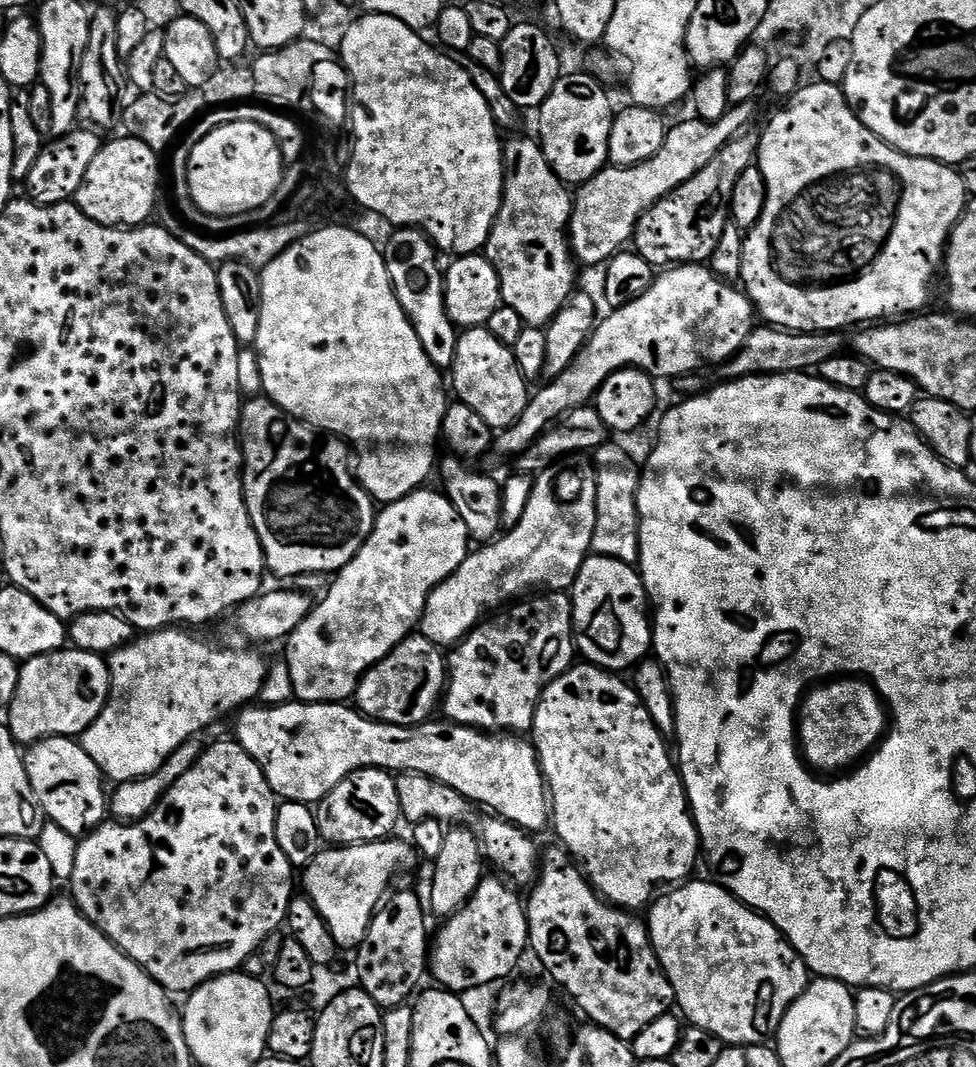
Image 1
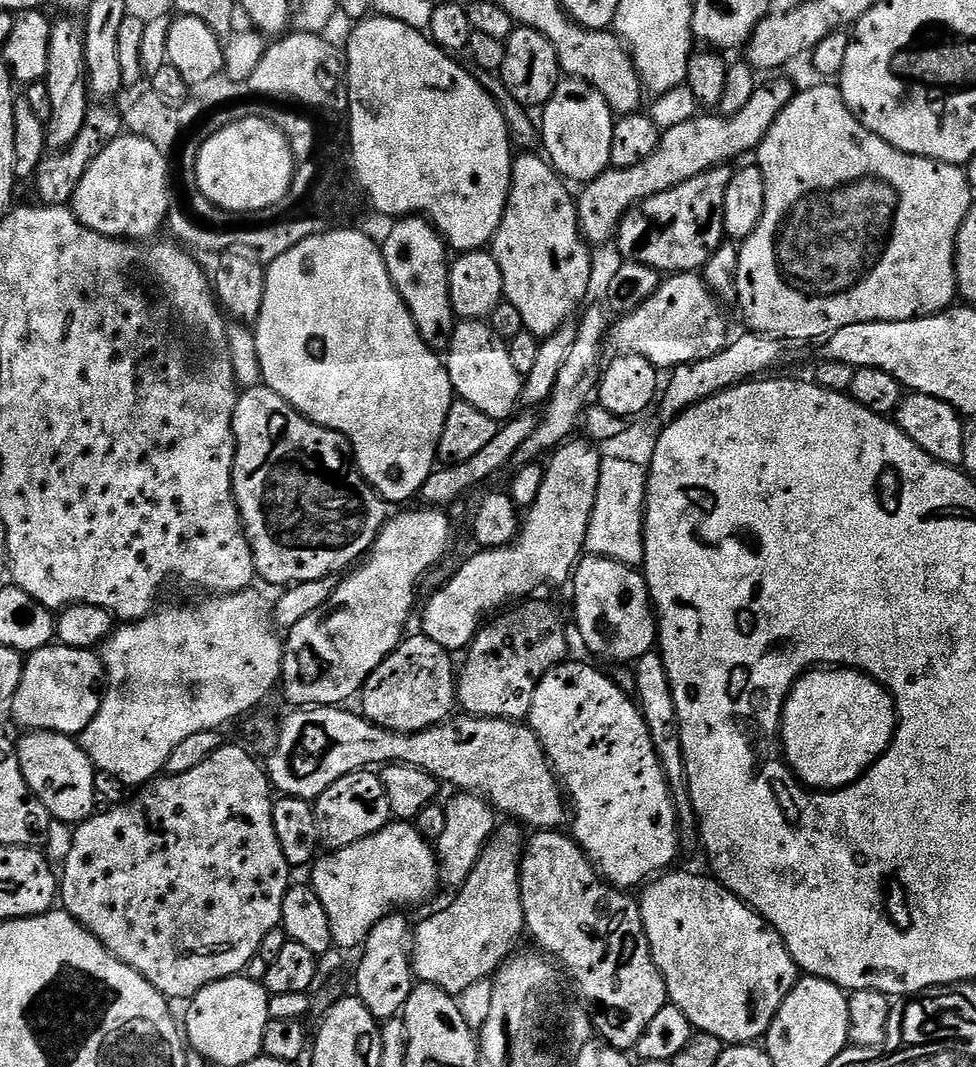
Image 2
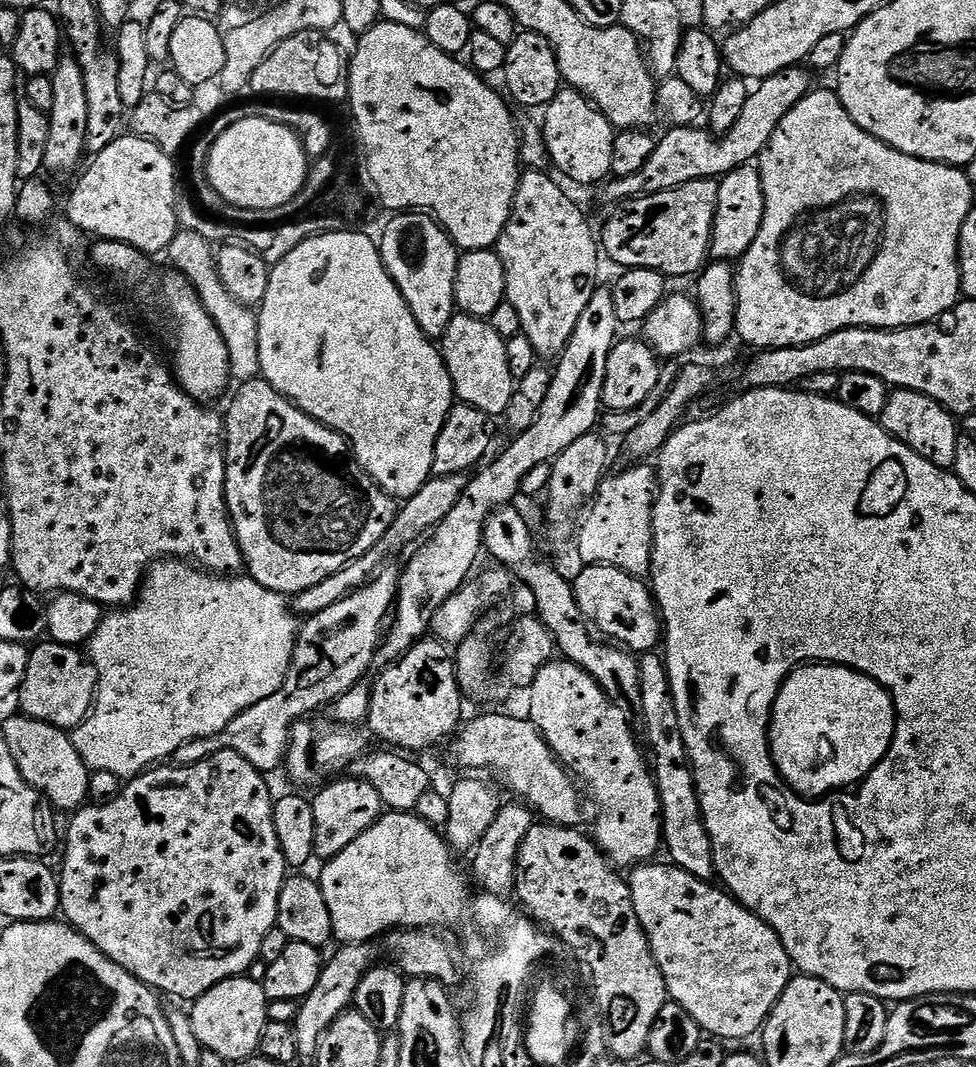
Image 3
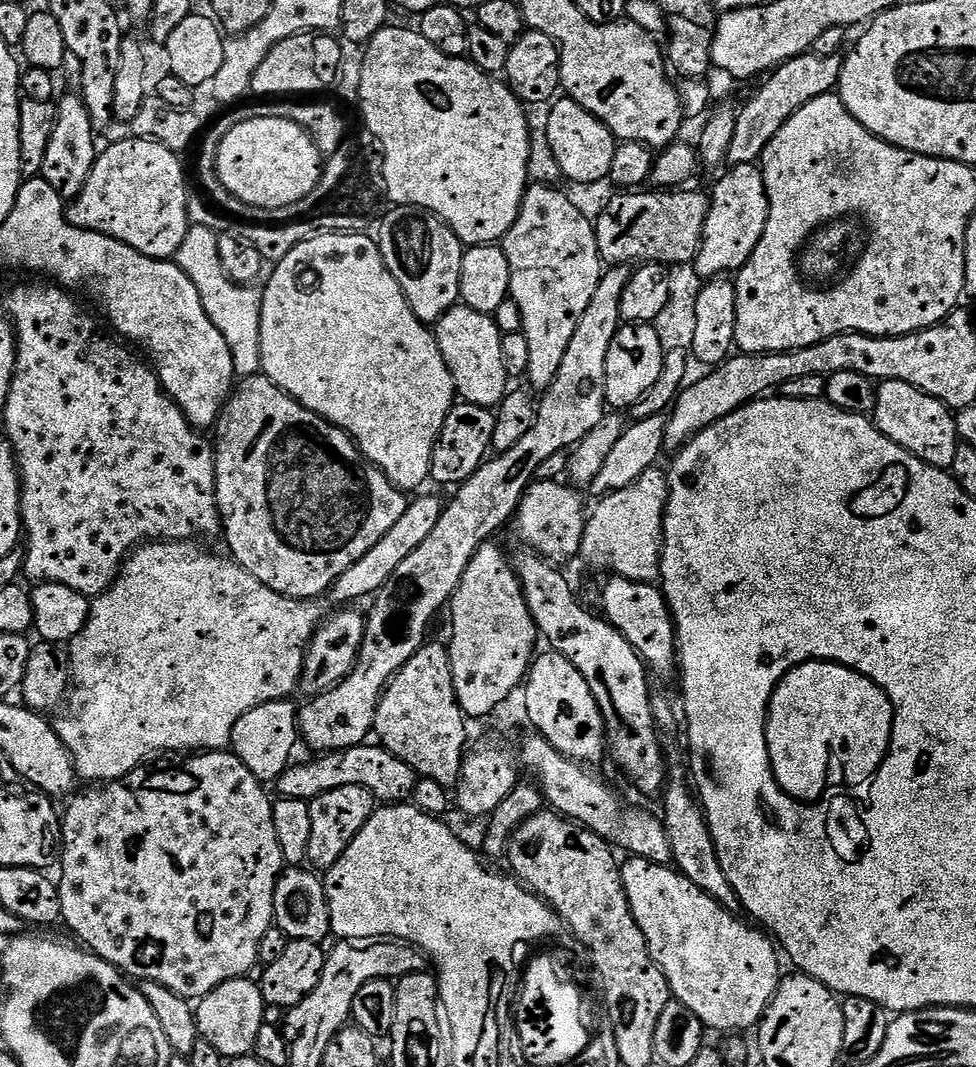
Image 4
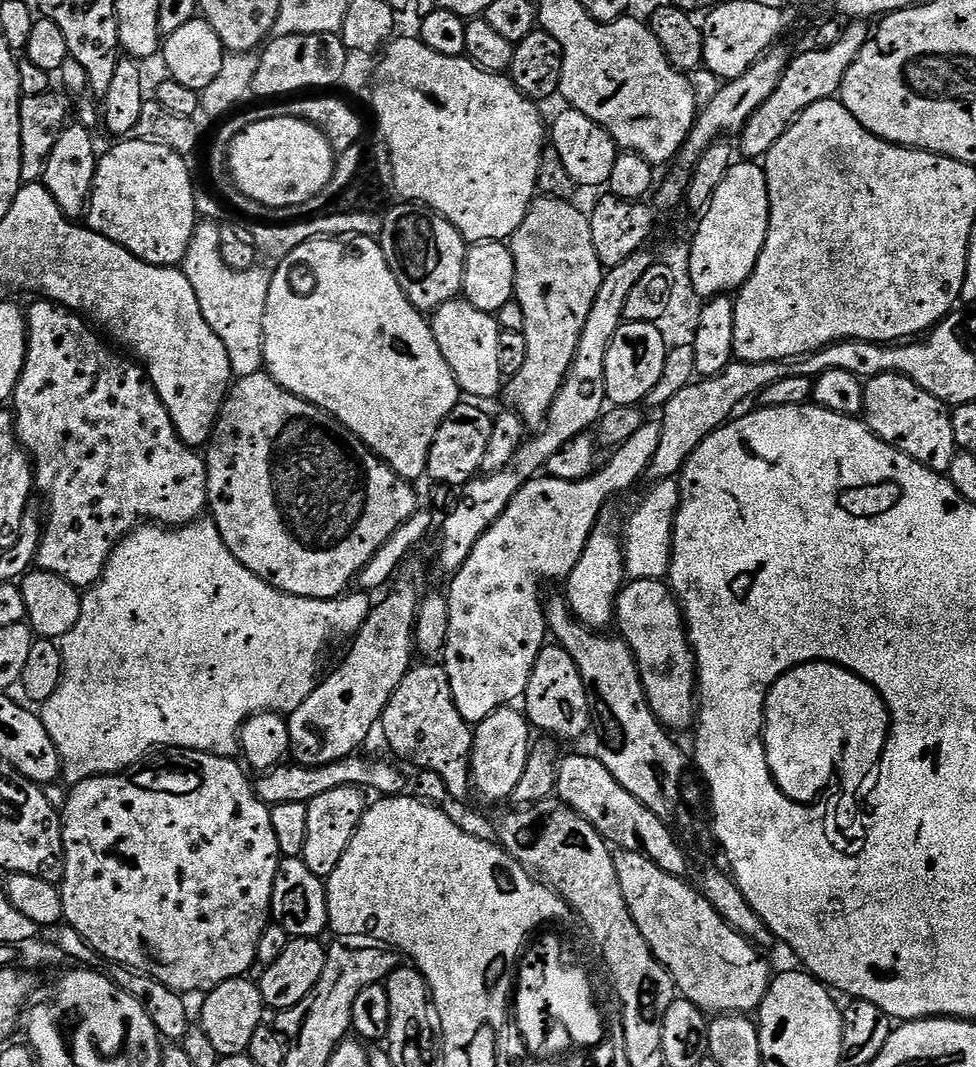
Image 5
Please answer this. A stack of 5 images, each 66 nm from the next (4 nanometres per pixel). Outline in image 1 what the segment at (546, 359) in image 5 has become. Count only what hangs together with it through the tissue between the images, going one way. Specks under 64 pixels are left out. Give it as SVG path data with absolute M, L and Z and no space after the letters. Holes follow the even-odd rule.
M520 136L504 144L504 197L482 252L500 275L503 307L513 308L529 328L547 326L564 309L564 303L572 297L572 293L577 291L578 264L572 255L567 234L568 224L572 221L573 199L569 185L552 169L543 148L535 139L527 140Z

